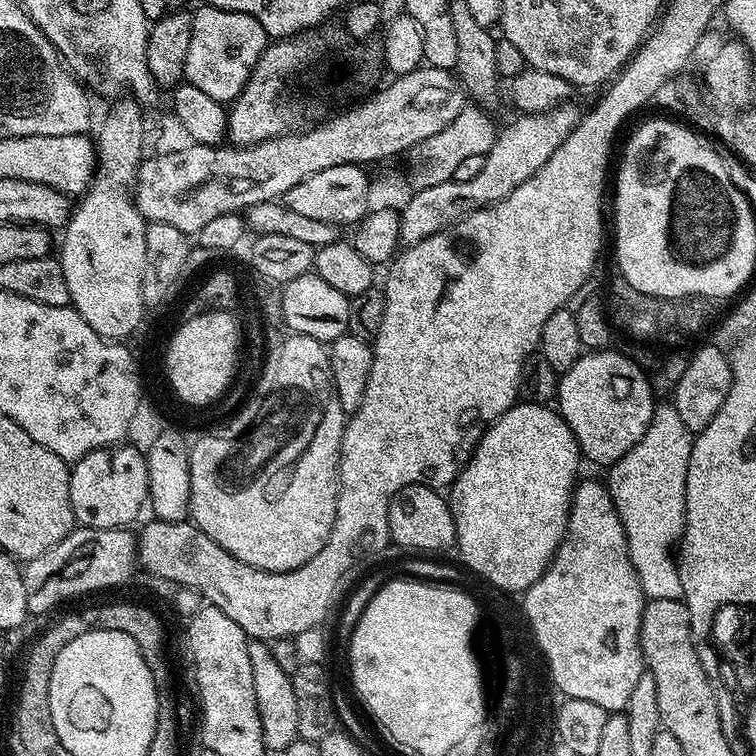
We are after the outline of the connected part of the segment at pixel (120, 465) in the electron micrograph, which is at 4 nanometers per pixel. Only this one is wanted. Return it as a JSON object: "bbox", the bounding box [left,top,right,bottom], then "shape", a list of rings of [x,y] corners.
{"bbox":[68,442,149,528],"shape":[[[121,442],[111,448],[99,448],[90,454],[86,454],[81,460],[75,461],[71,465],[70,475],[68,477],[70,482],[70,506],[72,507],[72,519],[77,525],[85,528],[128,528],[131,525],[131,520],[139,514],[140,511],[145,511],[146,505],[149,503],[148,499],[148,462],[143,451],[140,452],[136,448],[131,448],[128,442]]]}

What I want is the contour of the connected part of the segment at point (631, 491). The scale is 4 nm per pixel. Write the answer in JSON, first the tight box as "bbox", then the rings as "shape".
{"bbox":[607,402,694,600],"shape":[[[671,402],[657,403],[650,418],[650,426],[646,426],[646,434],[642,434],[642,438],[638,438],[636,445],[607,469],[608,493],[618,510],[618,518],[628,539],[630,562],[636,571],[640,588],[648,600],[658,598],[678,600],[682,597],[682,578],[677,552],[680,538],[684,535],[686,474],[690,466],[693,439],[694,433],[688,429],[686,422],[682,422],[676,405]]]}

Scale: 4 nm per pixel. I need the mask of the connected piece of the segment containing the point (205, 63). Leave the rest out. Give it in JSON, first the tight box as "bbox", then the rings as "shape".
{"bbox":[184,6,270,102],"shape":[[[201,6],[192,12],[190,50],[184,59],[184,80],[221,102],[236,99],[246,86],[258,58],[270,43],[269,36],[250,14]]]}

